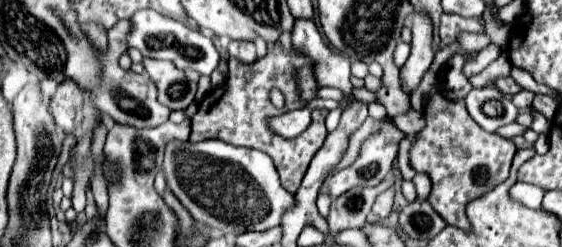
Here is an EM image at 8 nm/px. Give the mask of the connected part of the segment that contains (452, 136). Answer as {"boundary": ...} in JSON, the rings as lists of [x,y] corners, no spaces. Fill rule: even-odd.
{"boundary":[[[434,84],[424,106],[424,118],[426,128],[418,134],[418,140],[414,142],[410,152],[412,168],[430,176],[432,194],[428,200],[434,206],[434,210],[450,226],[468,230],[470,222],[464,212],[466,204],[490,192],[508,178],[516,146],[512,140],[506,140],[500,134],[484,132],[468,116],[464,100],[448,100],[444,96],[442,84]]]}

